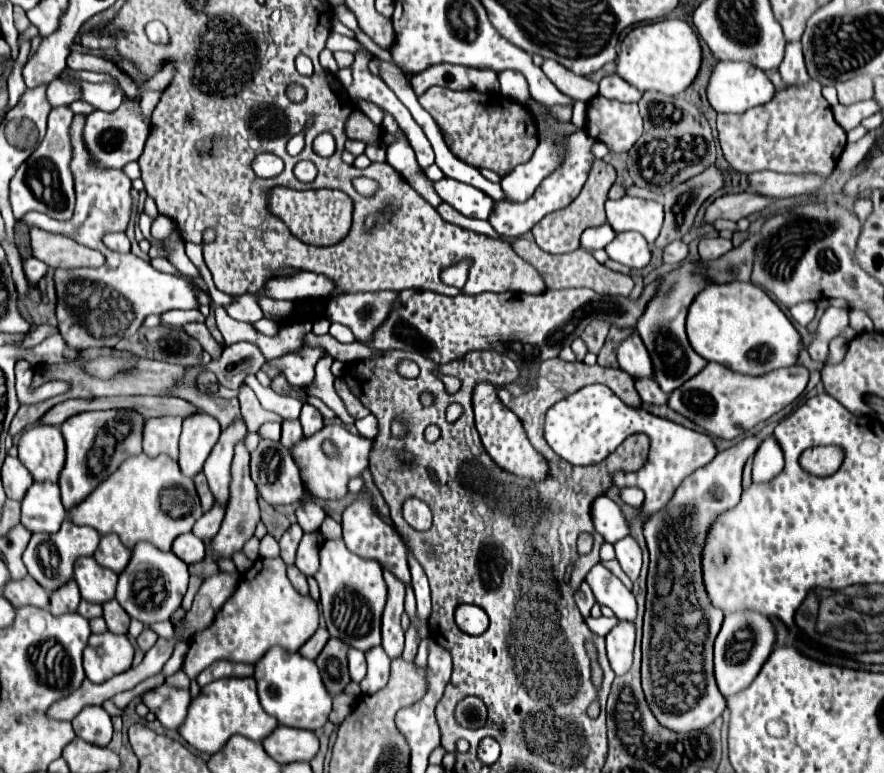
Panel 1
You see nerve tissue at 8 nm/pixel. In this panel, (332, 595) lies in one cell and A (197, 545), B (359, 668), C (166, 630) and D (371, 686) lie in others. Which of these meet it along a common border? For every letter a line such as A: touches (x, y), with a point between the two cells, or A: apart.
A: apart
B: touches (356, 649)
C: apart
D: touches (372, 647)

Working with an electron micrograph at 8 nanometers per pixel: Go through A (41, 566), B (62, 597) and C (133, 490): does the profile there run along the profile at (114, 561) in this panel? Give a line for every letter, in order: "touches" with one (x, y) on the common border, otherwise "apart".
A: touches (97, 546)
B: apart
C: touches (119, 539)

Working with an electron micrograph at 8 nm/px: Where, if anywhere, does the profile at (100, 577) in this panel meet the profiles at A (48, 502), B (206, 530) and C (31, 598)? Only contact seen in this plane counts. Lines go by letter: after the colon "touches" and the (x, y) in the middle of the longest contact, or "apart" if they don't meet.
A: apart
B: apart
C: apart

